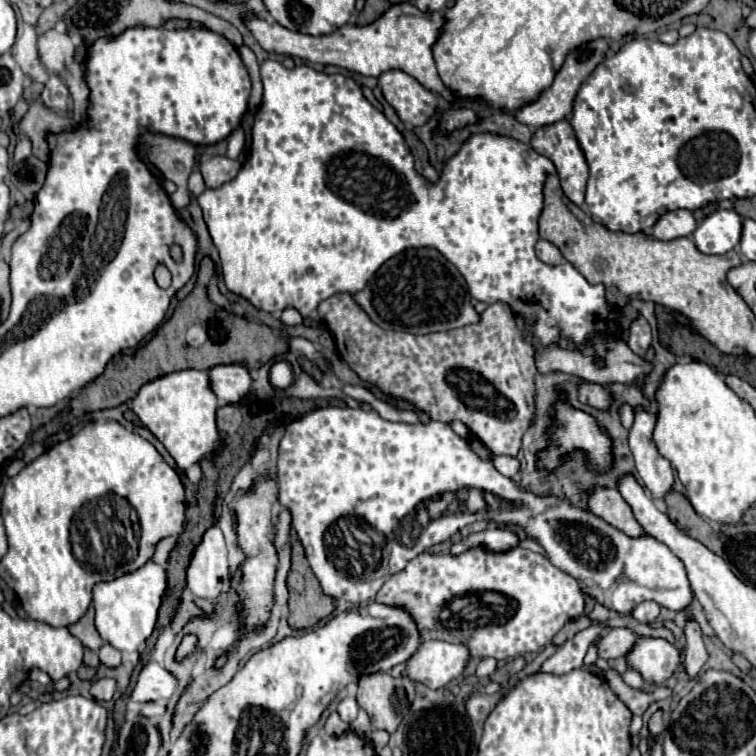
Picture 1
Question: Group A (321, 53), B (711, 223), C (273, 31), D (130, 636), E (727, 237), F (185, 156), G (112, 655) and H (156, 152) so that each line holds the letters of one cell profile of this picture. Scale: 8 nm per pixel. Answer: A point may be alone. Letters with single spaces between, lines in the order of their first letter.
A C
B E
D
F H
G

